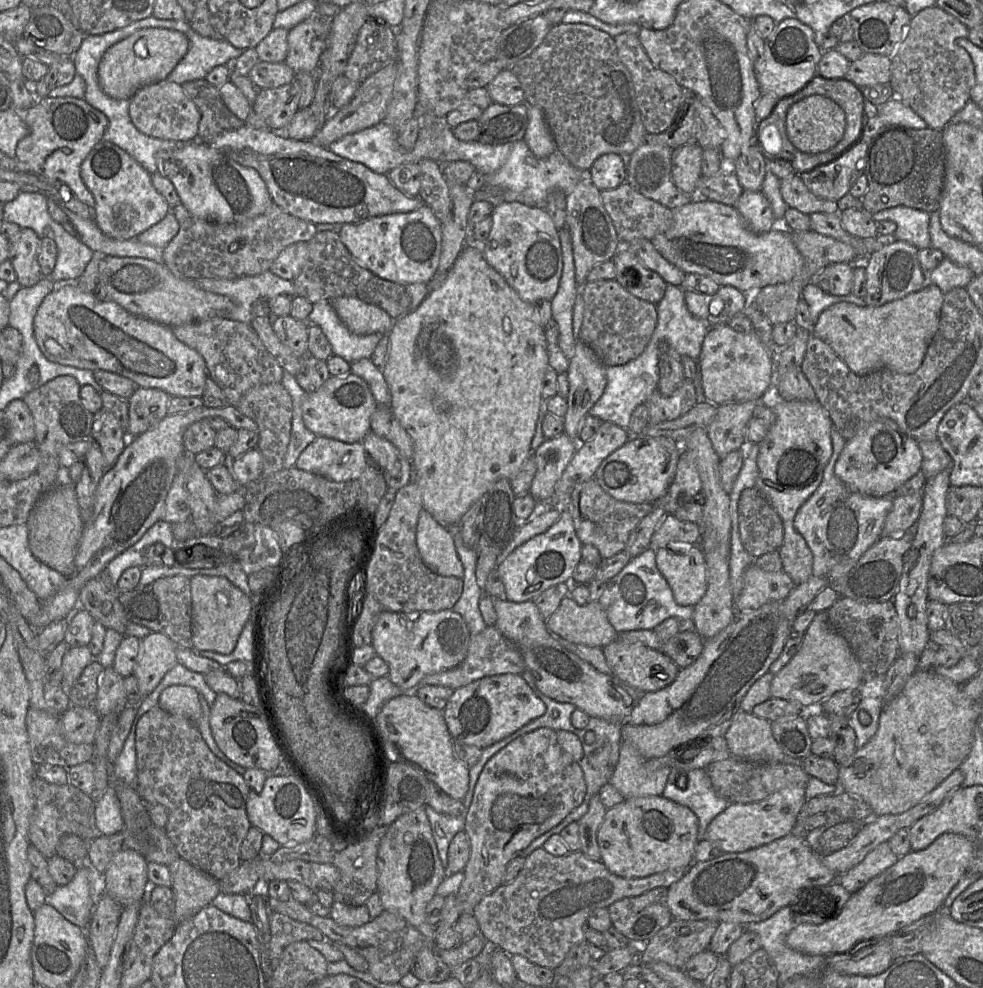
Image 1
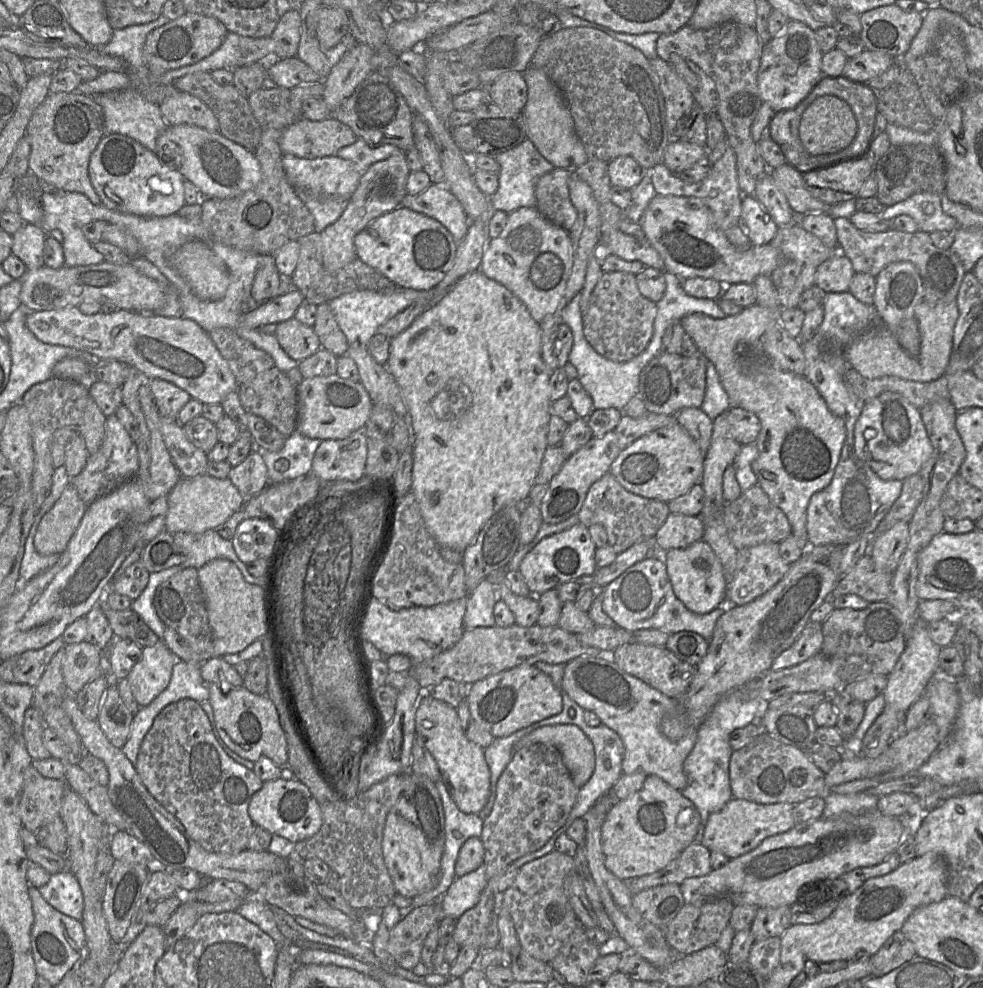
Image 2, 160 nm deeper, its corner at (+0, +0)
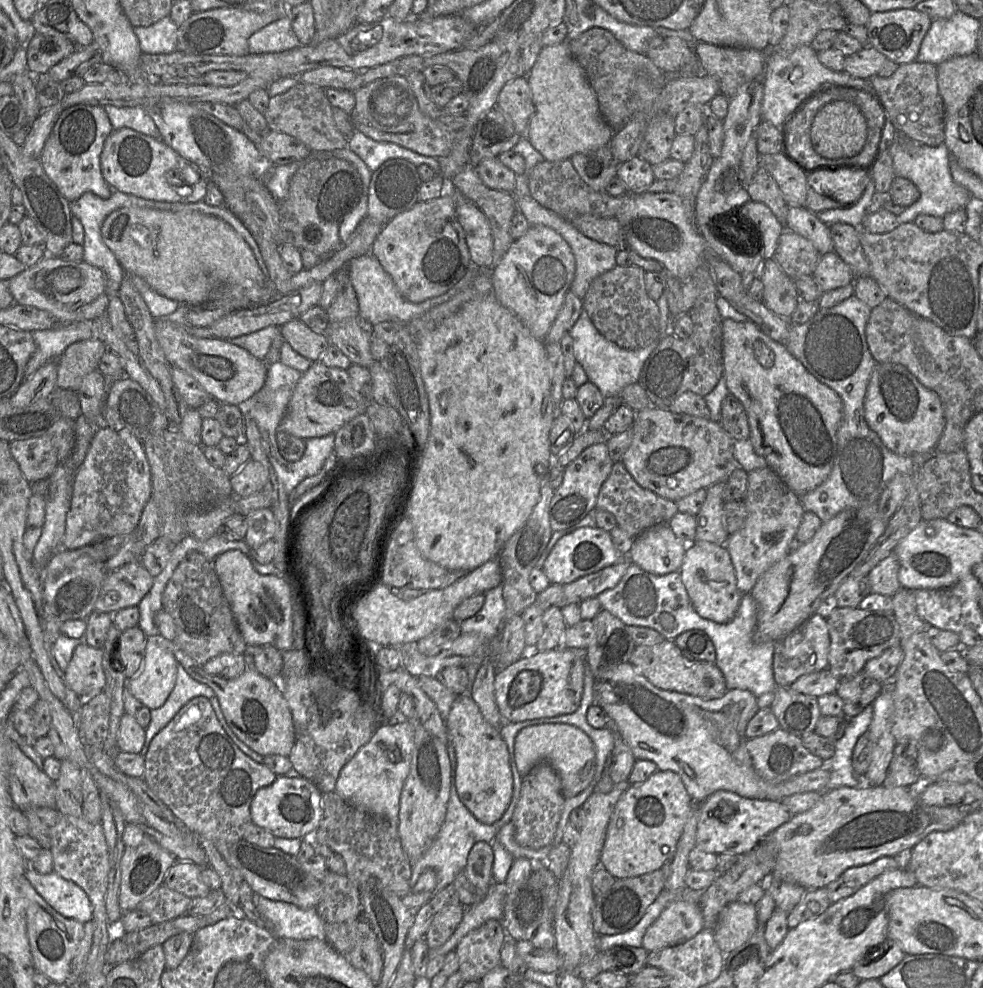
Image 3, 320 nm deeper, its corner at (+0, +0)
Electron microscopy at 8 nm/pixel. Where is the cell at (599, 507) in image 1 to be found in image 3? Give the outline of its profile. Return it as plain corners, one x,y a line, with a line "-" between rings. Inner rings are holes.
621,461
613,464
608,478
602,484
596,501
596,509
605,510
613,514
617,526
631,538
636,538
653,526
668,523
678,512
676,502
641,487

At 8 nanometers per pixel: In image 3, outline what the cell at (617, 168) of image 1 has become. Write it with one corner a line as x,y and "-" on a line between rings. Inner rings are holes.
639,156
620,164
616,176
624,183
627,192
634,194
648,191
655,181
652,165

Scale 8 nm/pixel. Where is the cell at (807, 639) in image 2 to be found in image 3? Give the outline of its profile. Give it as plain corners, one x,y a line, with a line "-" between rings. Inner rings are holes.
814,613
790,634
775,642
773,675
776,685
789,687
802,675
826,669
829,649
830,636
826,619

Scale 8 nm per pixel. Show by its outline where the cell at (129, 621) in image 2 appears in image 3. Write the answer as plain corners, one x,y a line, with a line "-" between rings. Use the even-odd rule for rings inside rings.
157,634
156,638
161,647
173,653
177,663
182,665
193,679
213,689
228,726
239,740
263,757
270,754
289,756
294,745
292,715
283,693
272,679
261,675
256,669
245,669
242,674
233,679
208,674
173,641
160,634

